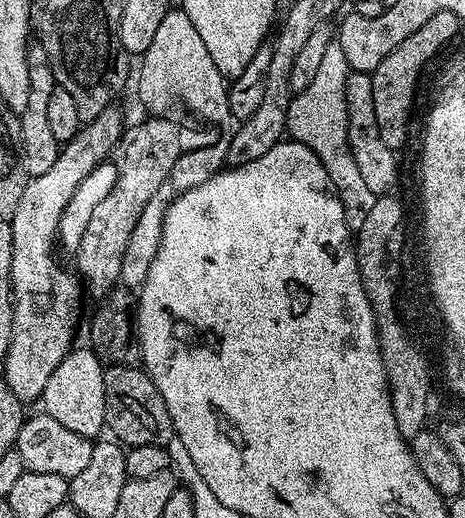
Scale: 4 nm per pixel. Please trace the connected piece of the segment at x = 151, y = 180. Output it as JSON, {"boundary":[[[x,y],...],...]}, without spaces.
{"boundary":[[[145,118],[142,124],[137,124],[134,128],[126,127],[121,134],[121,141],[111,153],[111,164],[117,167],[117,177],[113,180],[113,185],[109,188],[109,193],[94,206],[89,212],[89,221],[85,224],[85,229],[81,232],[81,245],[77,248],[77,268],[80,279],[84,287],[94,298],[100,298],[106,292],[110,292],[120,281],[119,266],[123,266],[123,250],[127,250],[127,242],[131,238],[131,230],[135,230],[135,222],[139,222],[139,214],[147,206],[147,201],[159,186],[171,174],[171,166],[175,166],[178,158],[183,158],[191,150],[199,150],[203,146],[211,146],[218,140],[218,133],[213,133],[210,127],[196,126],[188,128],[185,122],[178,122],[173,118]]]}

